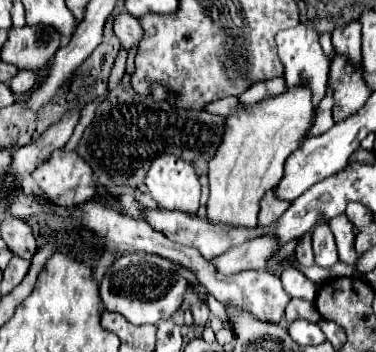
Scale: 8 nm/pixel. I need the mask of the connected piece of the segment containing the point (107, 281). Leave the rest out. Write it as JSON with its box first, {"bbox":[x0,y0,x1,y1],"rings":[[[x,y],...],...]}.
{"bbox":[100,254,188,324],"rings":[[[126,254],[118,258],[100,282],[100,300],[106,310],[122,314],[132,324],[158,324],[170,318],[184,300],[188,280],[182,276],[182,268],[174,262],[154,254]]]}

